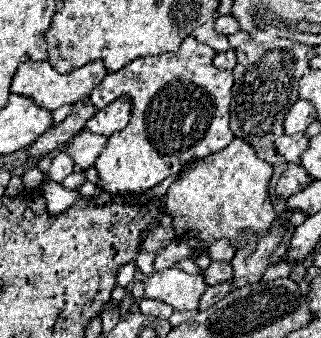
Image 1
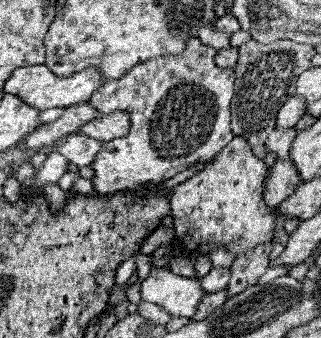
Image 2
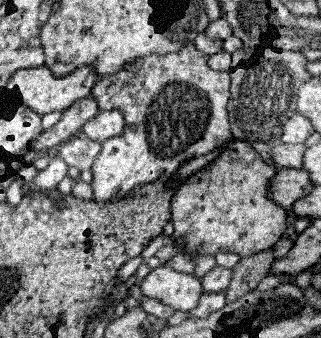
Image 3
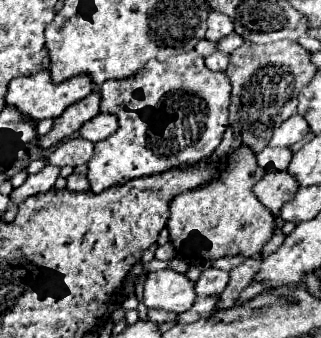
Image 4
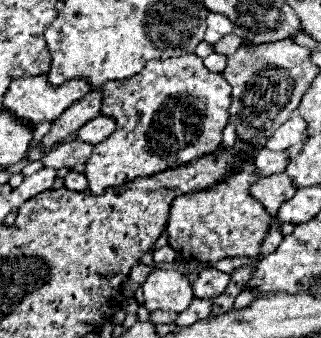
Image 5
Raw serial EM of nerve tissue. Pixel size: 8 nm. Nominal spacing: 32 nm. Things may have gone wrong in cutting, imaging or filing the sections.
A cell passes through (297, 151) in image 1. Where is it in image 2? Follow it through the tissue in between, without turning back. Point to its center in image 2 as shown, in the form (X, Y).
(281, 141)

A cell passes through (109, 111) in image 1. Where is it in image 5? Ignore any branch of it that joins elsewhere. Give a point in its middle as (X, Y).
(99, 129)

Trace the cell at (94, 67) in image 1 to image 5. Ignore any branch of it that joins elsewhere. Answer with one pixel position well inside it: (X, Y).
(33, 98)

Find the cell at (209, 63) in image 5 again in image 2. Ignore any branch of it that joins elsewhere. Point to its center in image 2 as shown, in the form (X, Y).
(225, 59)

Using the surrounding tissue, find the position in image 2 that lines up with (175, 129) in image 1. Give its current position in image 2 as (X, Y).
(181, 133)

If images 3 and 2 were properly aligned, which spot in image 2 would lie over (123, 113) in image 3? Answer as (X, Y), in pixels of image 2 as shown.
(127, 119)

